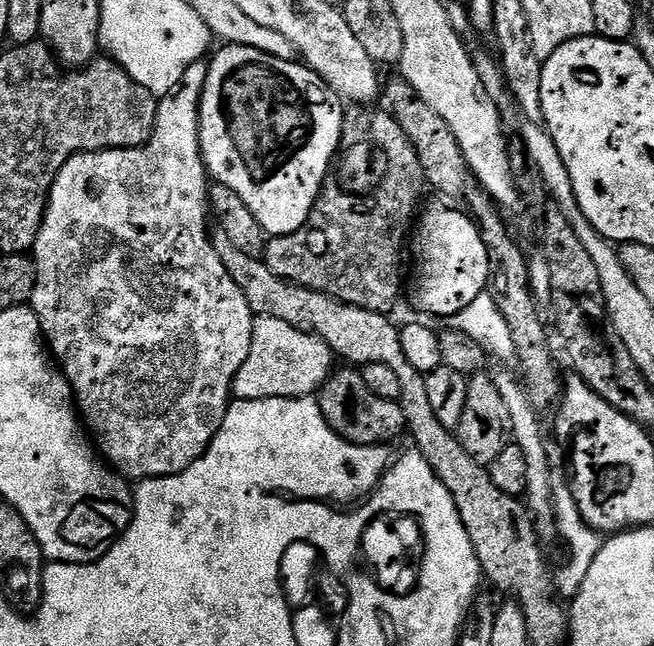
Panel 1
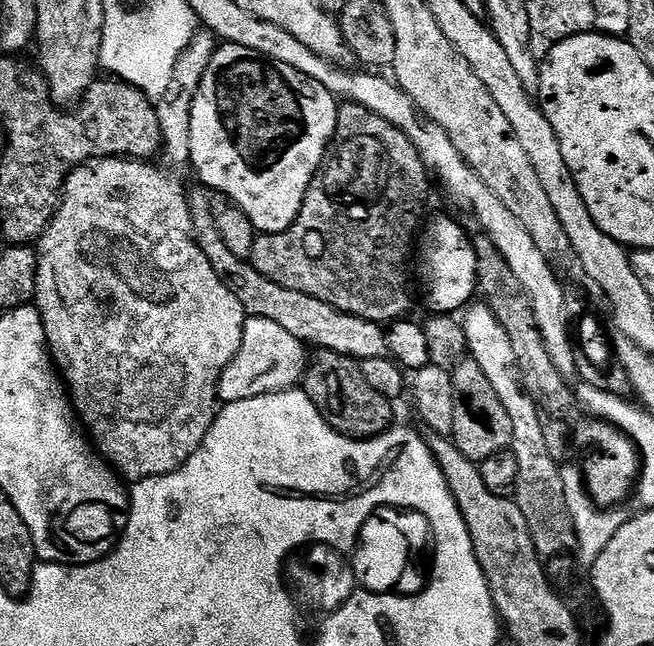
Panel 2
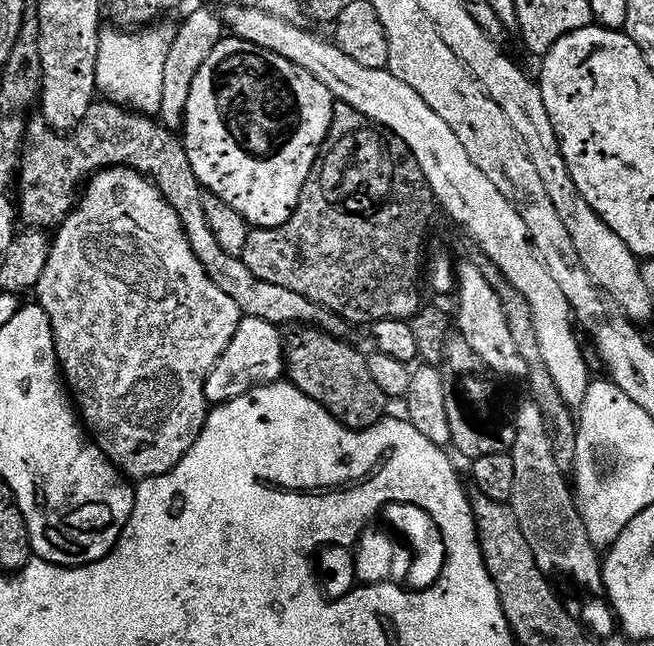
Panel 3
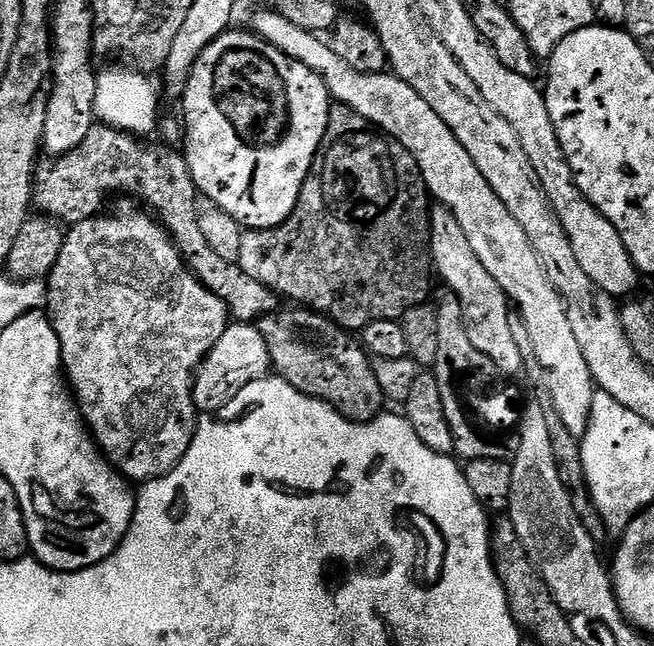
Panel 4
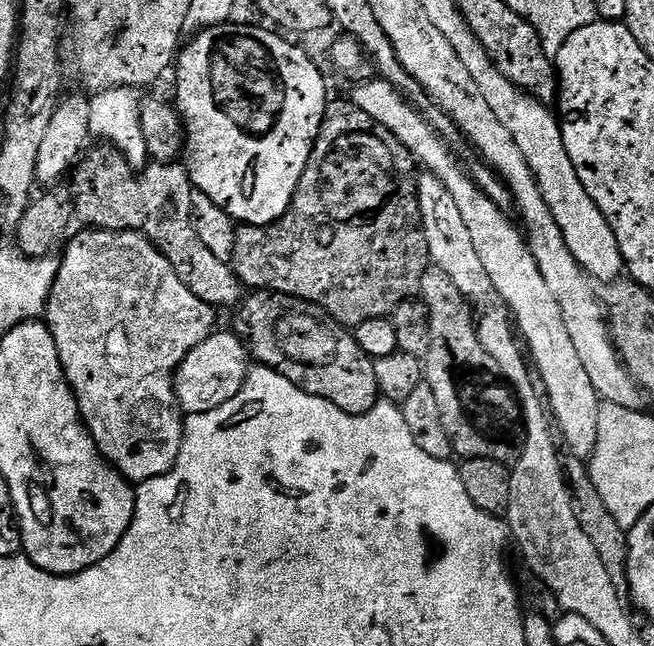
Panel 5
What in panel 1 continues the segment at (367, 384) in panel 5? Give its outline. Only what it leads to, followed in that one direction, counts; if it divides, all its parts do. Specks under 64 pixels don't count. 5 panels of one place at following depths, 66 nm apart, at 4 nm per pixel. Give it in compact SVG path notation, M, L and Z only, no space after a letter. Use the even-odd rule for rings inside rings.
M352 366L340 367L333 371L318 393L320 409L332 430L351 444L388 446L399 441L396 439L405 435L408 427L403 407L395 400L378 398L378 394L366 386L363 371Z

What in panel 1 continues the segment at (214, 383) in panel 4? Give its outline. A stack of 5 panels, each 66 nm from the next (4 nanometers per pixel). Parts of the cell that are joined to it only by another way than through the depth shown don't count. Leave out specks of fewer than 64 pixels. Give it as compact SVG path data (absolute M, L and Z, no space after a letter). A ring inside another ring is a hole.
M256 316L252 325L250 354L242 362L242 370L232 383L232 395L238 400L265 400L266 398L308 398L319 393L334 371L334 353L322 338L282 322L282 318Z

